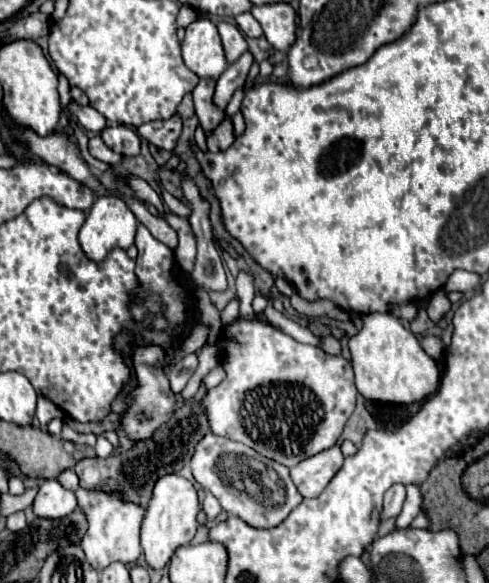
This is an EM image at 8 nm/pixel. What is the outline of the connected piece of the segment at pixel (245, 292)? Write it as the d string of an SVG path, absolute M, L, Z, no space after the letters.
M240 273L236 277L236 291L240 299L240 317L242 319L252 319L256 313L252 309L252 299L254 299L254 277L250 273Z

